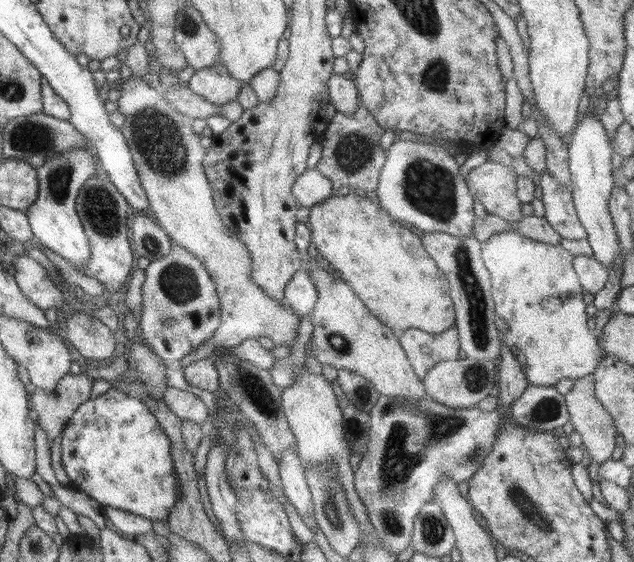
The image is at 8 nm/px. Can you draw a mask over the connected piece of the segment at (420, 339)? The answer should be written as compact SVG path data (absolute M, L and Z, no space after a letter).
M455 325L440 333L429 334L424 330L407 329L398 334L398 341L421 380L438 362L458 359L460 340Z

